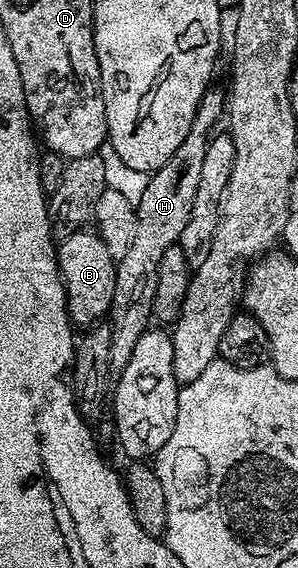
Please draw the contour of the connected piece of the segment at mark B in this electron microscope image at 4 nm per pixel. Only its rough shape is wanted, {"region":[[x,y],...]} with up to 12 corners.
{"region":[[92,229],[59,240],[56,260],[80,329],[112,309],[117,260]]}

